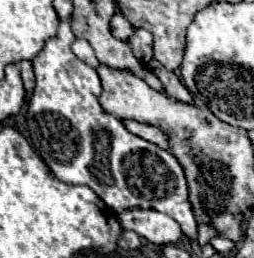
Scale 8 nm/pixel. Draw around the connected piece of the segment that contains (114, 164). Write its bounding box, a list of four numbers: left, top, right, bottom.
[28,22,198,240]

